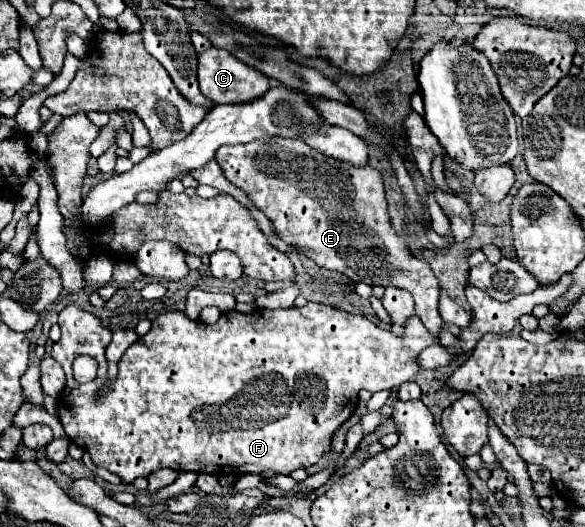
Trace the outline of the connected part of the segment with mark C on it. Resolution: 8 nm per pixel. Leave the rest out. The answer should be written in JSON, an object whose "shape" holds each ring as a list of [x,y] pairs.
{"shape":[[[215,47],[199,53],[197,79],[201,93],[213,103],[249,103],[269,91],[269,79],[263,73],[257,73],[257,69],[249,69],[249,65],[237,61],[231,53],[225,53],[225,49]]]}

